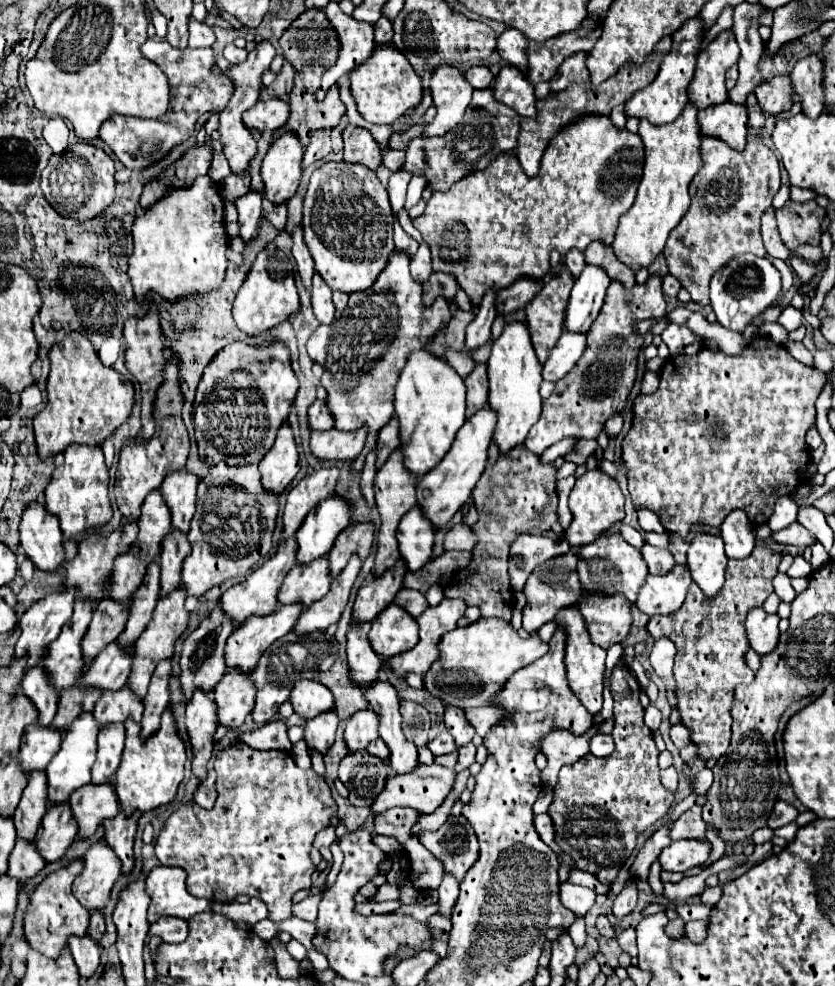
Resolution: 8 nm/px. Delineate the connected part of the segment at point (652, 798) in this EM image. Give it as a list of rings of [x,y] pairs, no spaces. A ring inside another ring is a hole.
[[[623,656],[611,672],[611,694],[615,700],[615,728],[611,734],[615,740],[615,750],[611,758],[595,758],[593,754],[585,754],[581,760],[563,766],[559,772],[559,782],[553,790],[553,804],[547,810],[555,824],[555,842],[559,844],[559,848],[573,856],[575,864],[581,870],[591,872],[605,886],[611,886],[617,878],[619,868],[627,862],[635,848],[637,836],[649,826],[653,826],[657,820],[665,818],[665,814],[673,806],[675,796],[659,780],[659,750],[653,742],[653,732],[643,722],[643,706],[639,702],[641,686],[635,680],[635,674],[625,664]]]

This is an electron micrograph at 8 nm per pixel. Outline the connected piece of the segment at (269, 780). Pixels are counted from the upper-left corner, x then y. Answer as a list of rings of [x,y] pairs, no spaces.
[[[233,744],[223,750],[223,756],[215,756],[215,772],[217,772],[217,802],[211,810],[205,810],[201,806],[197,806],[195,802],[187,802],[183,804],[179,810],[175,810],[167,820],[165,820],[165,826],[163,830],[159,832],[157,840],[155,840],[155,856],[161,860],[161,864],[167,864],[167,866],[179,866],[187,872],[187,890],[193,894],[193,896],[199,896],[199,898],[207,898],[211,902],[231,902],[237,894],[247,894],[247,896],[255,896],[255,898],[261,898],[267,908],[269,908],[269,920],[273,922],[281,922],[285,918],[291,916],[291,898],[297,890],[303,890],[303,888],[311,888],[311,874],[315,872],[315,866],[309,858],[309,850],[311,850],[311,844],[313,844],[313,838],[319,830],[327,828],[329,826],[329,818],[331,814],[337,812],[337,804],[331,796],[331,790],[327,786],[327,782],[317,776],[315,772],[305,772],[301,770],[293,758],[289,758],[289,754],[285,750],[255,750],[245,746],[245,744]]]

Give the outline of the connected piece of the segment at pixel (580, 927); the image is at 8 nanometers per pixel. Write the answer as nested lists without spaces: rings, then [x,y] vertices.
[[[577,916],[574,923],[570,926],[568,930],[575,947],[577,949],[582,948],[587,938],[587,934],[585,931],[585,919],[583,917]]]

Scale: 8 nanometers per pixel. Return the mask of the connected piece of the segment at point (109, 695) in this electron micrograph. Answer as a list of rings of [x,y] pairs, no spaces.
[[[123,686],[121,690],[103,690],[93,714],[99,726],[107,722],[123,722],[125,718],[141,722],[143,700],[129,686]]]

